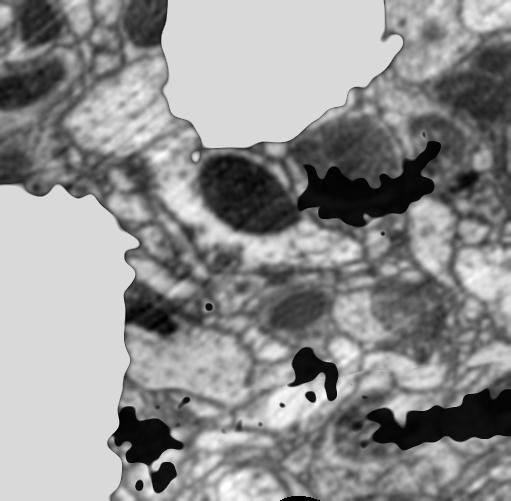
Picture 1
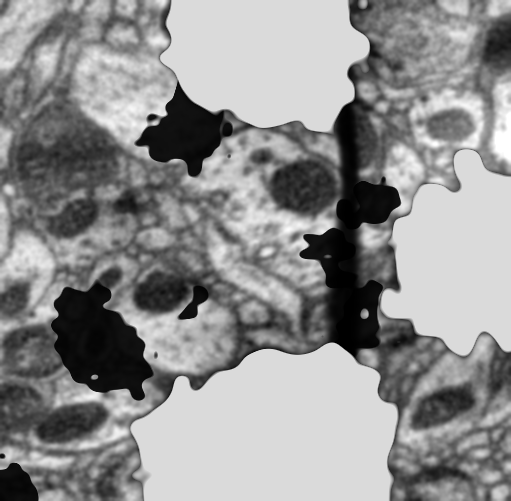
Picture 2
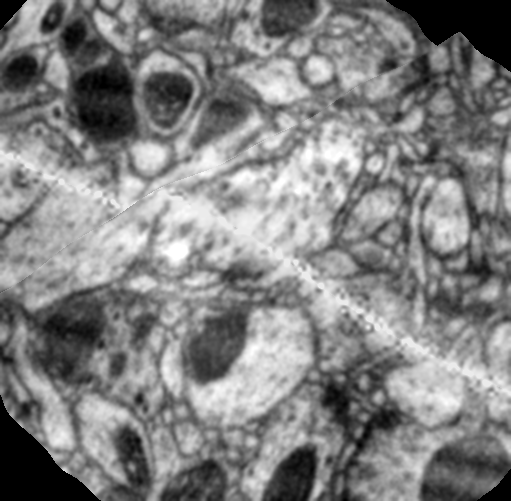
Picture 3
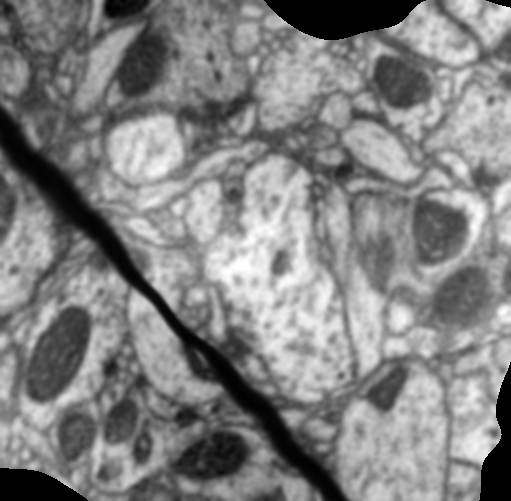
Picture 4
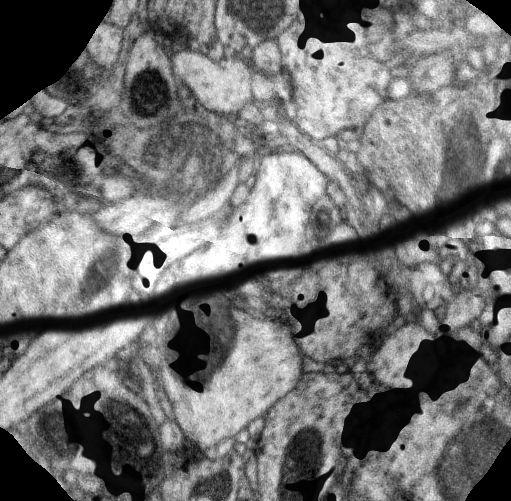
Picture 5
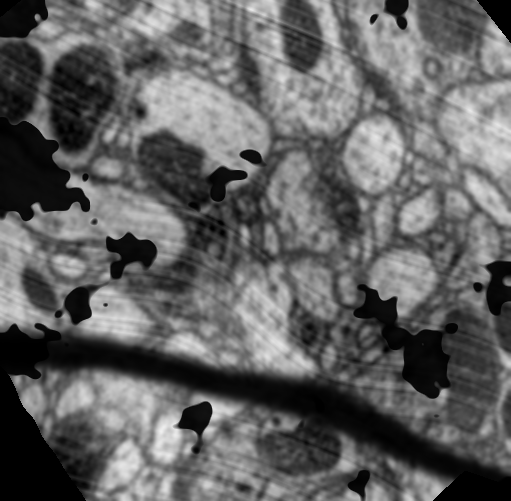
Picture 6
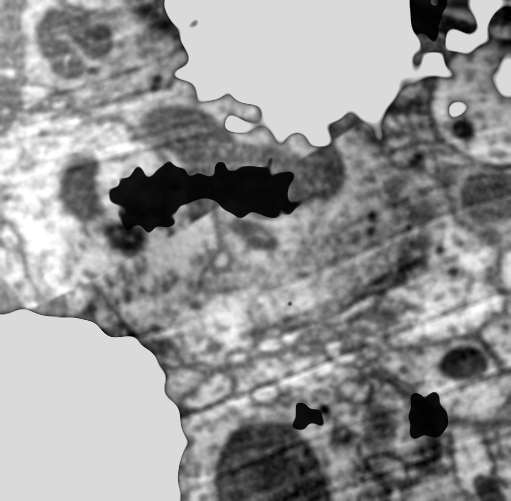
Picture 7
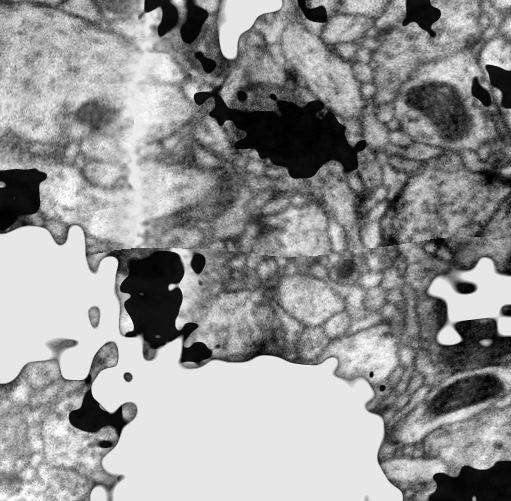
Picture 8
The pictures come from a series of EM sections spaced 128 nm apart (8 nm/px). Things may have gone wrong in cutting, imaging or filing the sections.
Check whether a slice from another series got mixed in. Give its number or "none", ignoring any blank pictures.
7

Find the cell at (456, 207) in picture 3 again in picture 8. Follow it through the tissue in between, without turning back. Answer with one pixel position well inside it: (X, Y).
(363, 361)

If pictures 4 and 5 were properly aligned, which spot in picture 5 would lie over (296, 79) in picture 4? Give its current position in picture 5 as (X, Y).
(335, 79)

